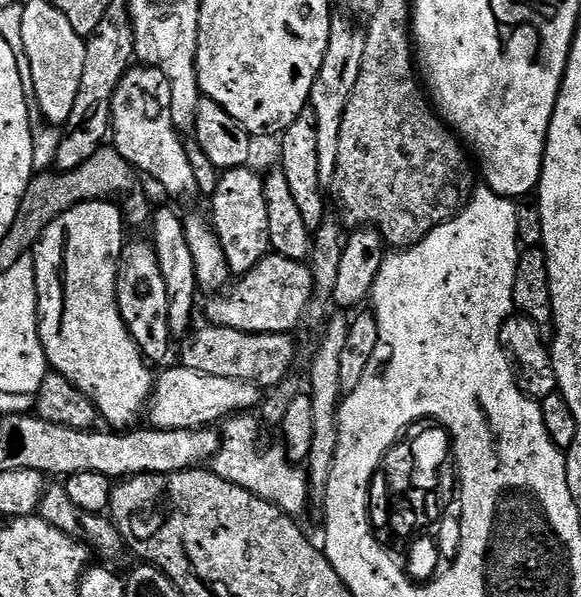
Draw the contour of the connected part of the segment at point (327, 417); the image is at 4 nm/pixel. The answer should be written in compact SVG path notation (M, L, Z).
M336 313L327 320L323 328L324 335L320 341L318 351L310 367L310 383L308 379L308 394L312 401L313 437L311 453L306 462L306 472L309 481L309 500L318 507L325 504L328 477L334 464L335 451L338 448L338 405L342 399L340 385L340 357L348 340L351 320L344 313Z

